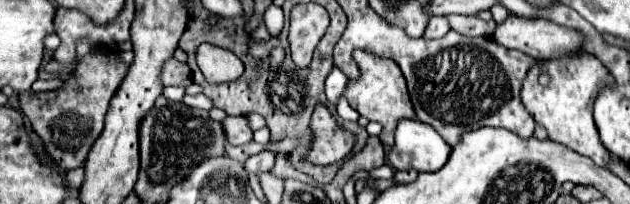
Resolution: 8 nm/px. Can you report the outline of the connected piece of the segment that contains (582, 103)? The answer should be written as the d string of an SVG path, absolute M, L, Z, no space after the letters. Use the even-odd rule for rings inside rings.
M571 55L557 61L543 61L527 71L523 79L521 89L521 101L525 109L533 115L535 123L547 129L547 135L551 141L565 145L567 149L591 157L599 167L607 167L611 153L603 147L595 121L593 121L593 101L597 99L601 87L607 87L613 83L613 75L609 69L593 55ZM547 71L551 77L551 83L547 87L541 87L537 77L539 73Z

